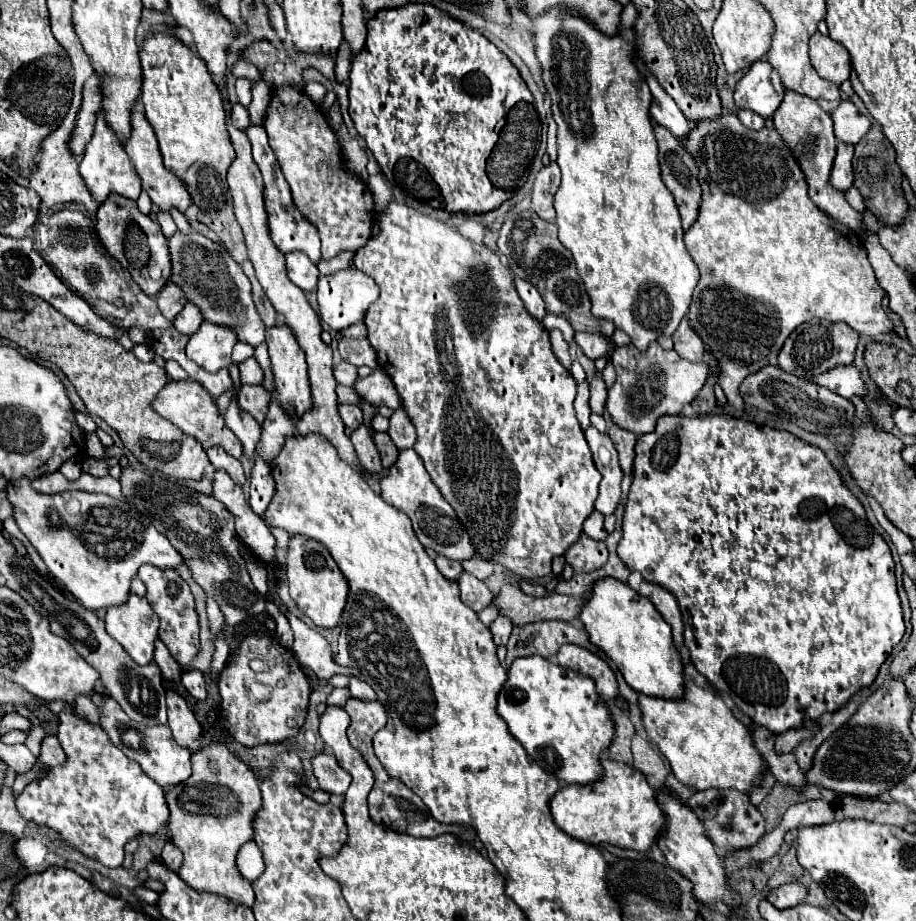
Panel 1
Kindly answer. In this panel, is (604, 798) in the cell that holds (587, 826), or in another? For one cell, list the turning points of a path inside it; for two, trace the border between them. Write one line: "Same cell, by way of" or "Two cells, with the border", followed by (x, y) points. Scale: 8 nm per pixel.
Same cell, by way of (599, 814)

